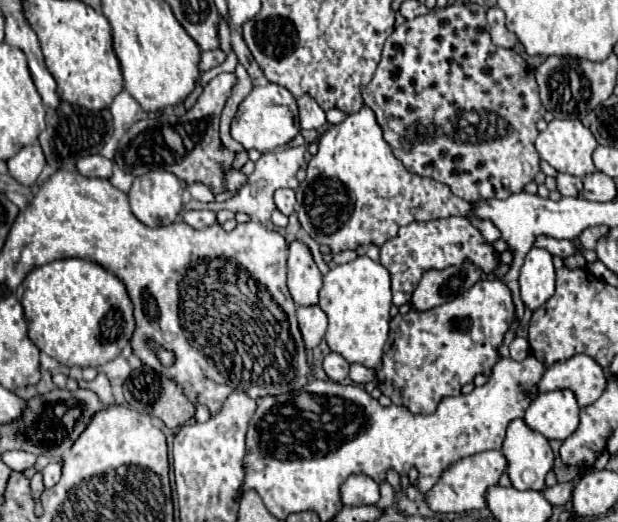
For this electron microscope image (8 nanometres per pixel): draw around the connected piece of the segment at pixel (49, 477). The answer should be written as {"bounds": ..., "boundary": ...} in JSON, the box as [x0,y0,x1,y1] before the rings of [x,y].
{"bounds":[44,461,62,487],"boundary":[[[54,461],[54,463],[48,463],[46,467],[44,467],[44,485],[46,487],[52,487],[52,485],[56,485],[58,483],[58,479],[60,479],[60,471],[62,471],[62,463],[60,461]]]}

